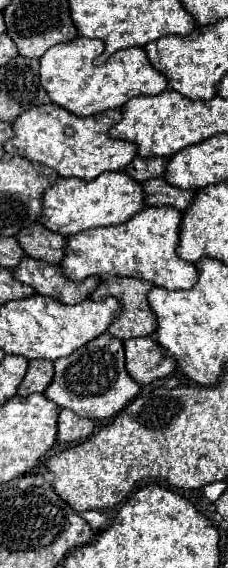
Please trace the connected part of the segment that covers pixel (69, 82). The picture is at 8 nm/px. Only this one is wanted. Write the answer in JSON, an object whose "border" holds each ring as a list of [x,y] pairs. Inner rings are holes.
{"border":[[[77,37],[69,43],[51,47],[41,57],[41,85],[51,101],[63,105],[79,117],[91,117],[107,109],[123,107],[137,95],[159,95],[169,87],[165,73],[159,73],[147,59],[145,49],[119,49],[105,61],[105,43],[89,37]]]}

